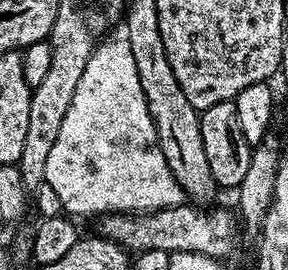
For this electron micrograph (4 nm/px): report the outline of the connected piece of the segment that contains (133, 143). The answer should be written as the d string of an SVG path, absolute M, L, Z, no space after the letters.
M125 38L109 39L103 44L100 42L87 61L87 69L83 69L83 77L79 77L79 85L75 88L75 97L71 97L67 117L63 117L59 137L55 137L55 145L47 157L44 186L50 187L54 197L61 202L60 210L73 217L144 213L179 207L186 202L181 186L175 181L171 169L167 169L161 146L157 144L155 125L135 73L135 57L131 57L131 45Z

